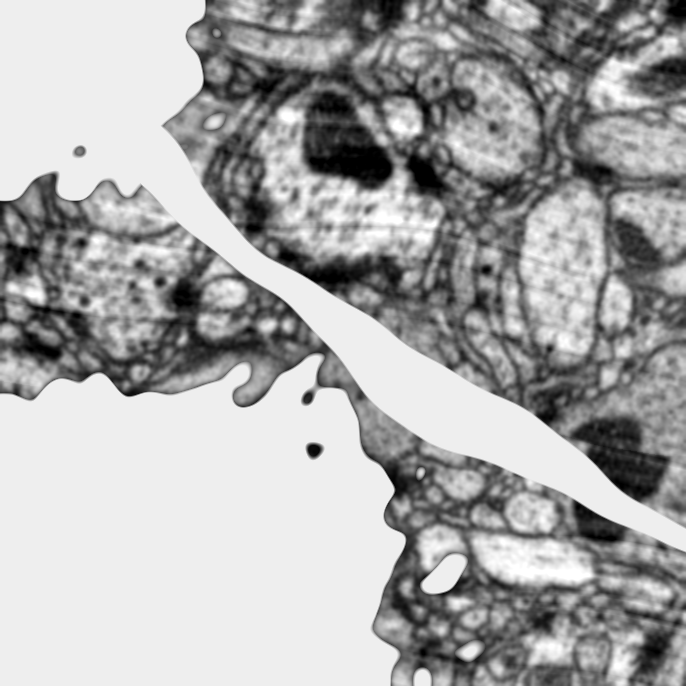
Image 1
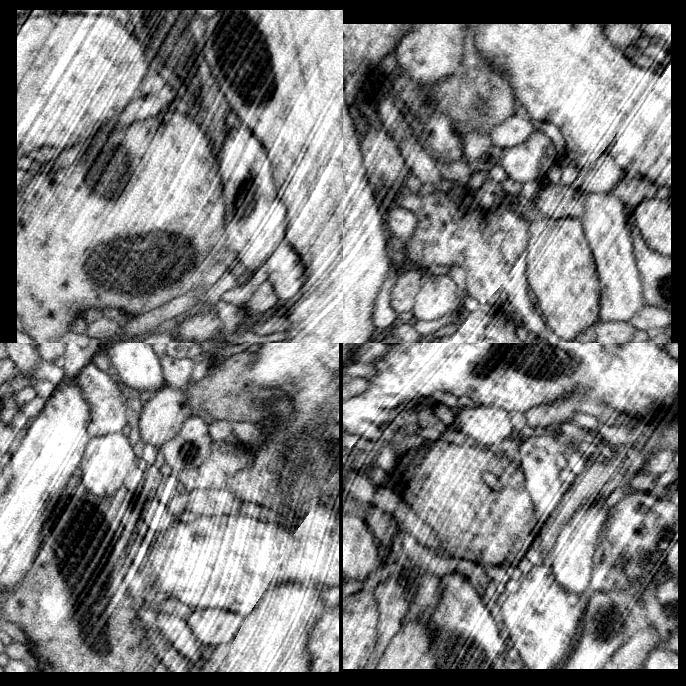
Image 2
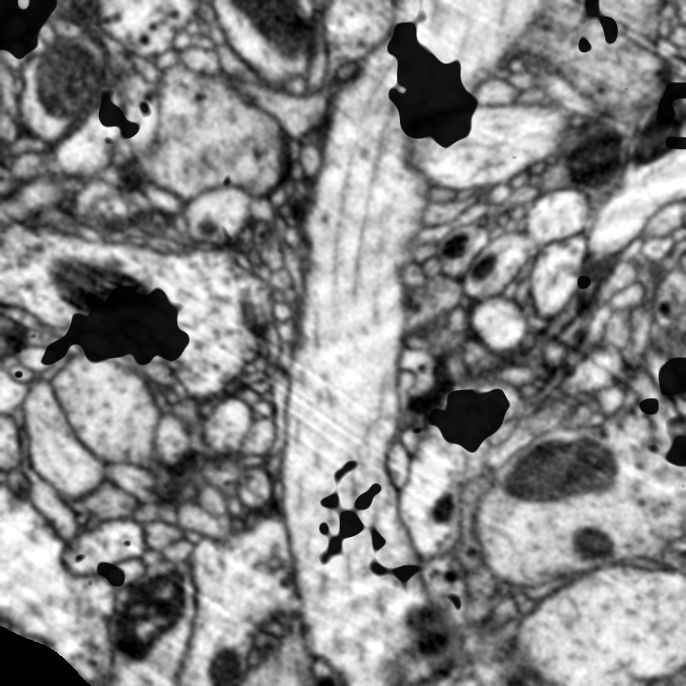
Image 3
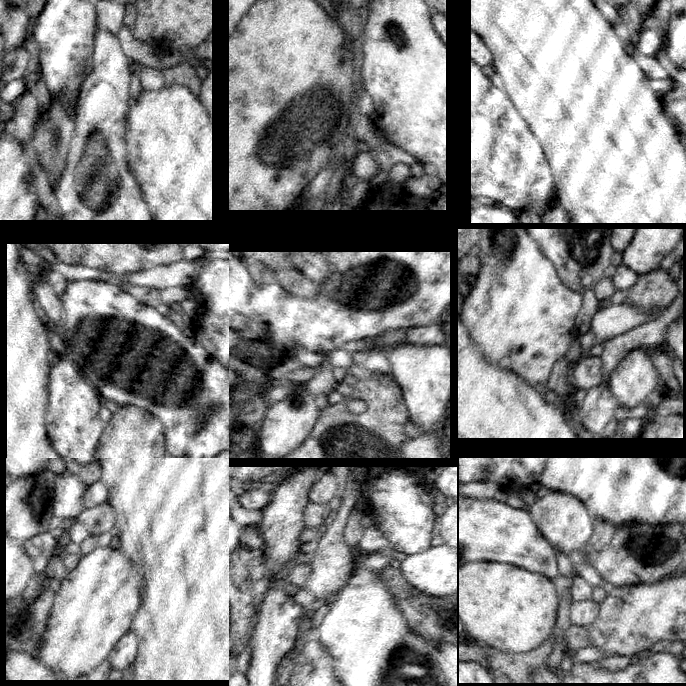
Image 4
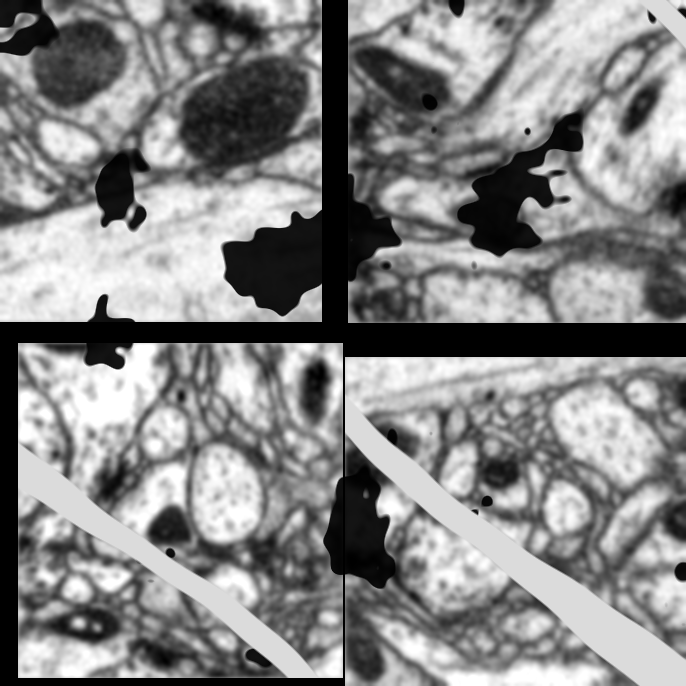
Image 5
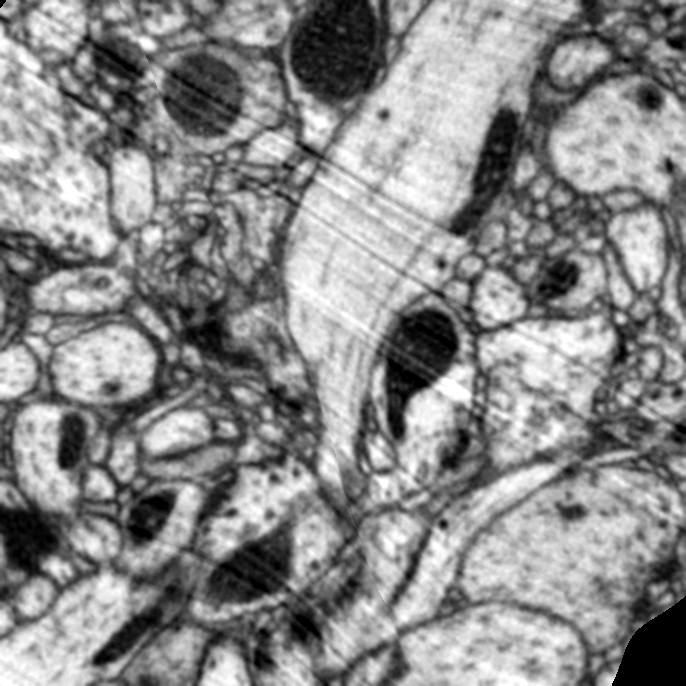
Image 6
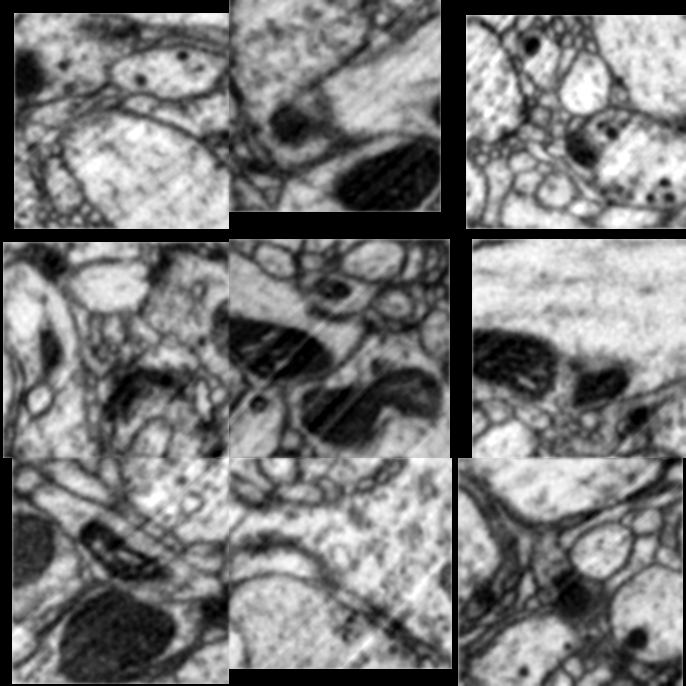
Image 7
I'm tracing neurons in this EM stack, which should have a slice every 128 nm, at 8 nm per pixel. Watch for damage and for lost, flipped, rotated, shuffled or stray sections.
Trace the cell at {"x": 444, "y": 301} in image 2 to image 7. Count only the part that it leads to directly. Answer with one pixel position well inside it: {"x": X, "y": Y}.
{"x": 377, "y": 261}

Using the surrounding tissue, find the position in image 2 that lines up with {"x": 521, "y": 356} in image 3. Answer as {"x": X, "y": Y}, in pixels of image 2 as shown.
{"x": 132, "y": 349}

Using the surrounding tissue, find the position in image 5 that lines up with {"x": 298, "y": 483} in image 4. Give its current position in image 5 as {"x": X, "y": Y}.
{"x": 447, "y": 663}

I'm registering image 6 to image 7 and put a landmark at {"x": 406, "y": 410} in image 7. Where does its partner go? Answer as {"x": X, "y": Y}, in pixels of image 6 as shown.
{"x": 317, "y": 513}

